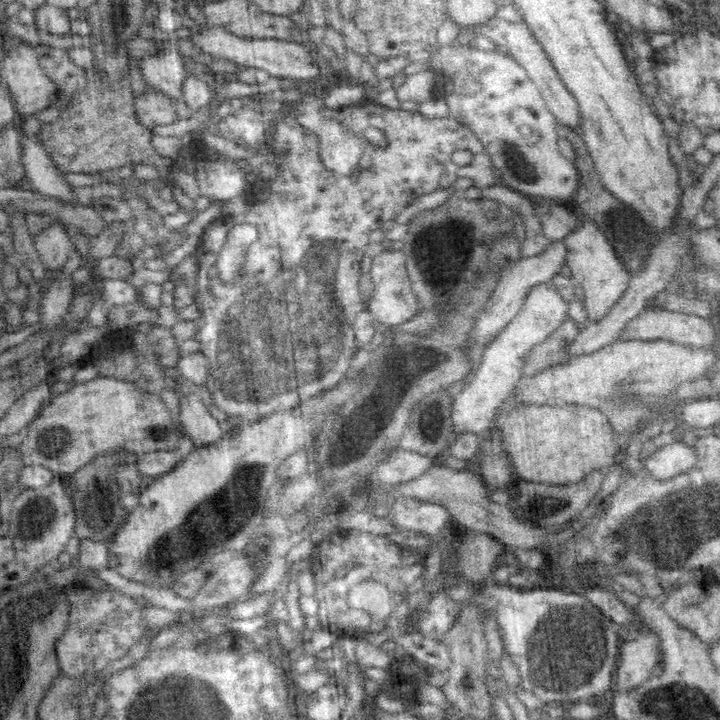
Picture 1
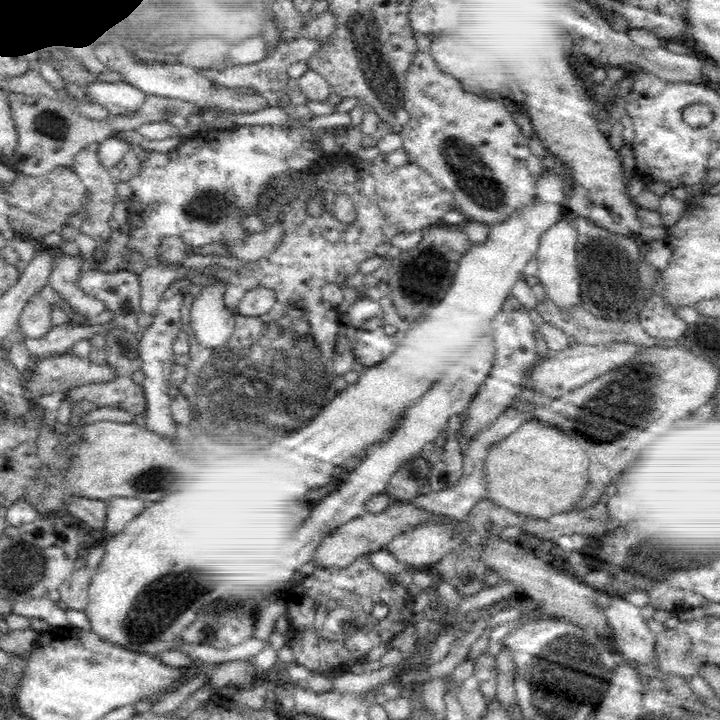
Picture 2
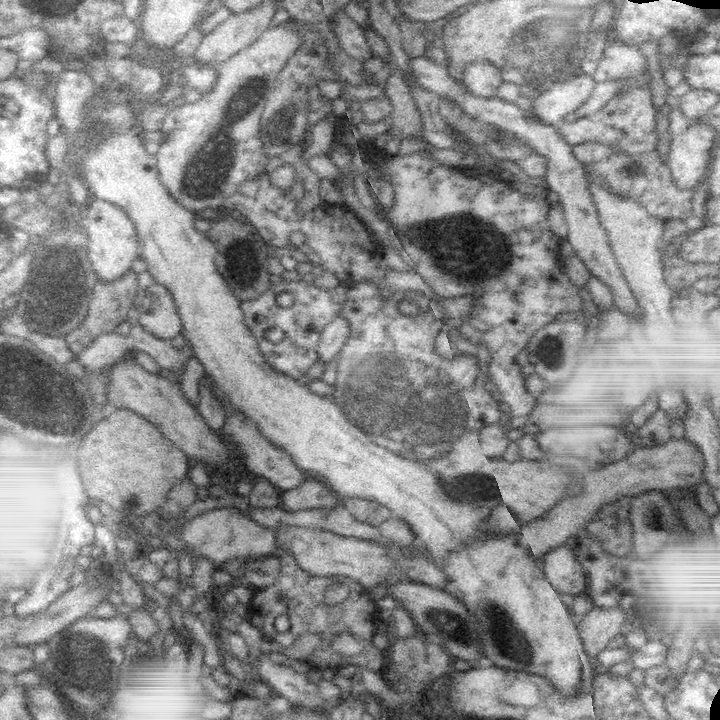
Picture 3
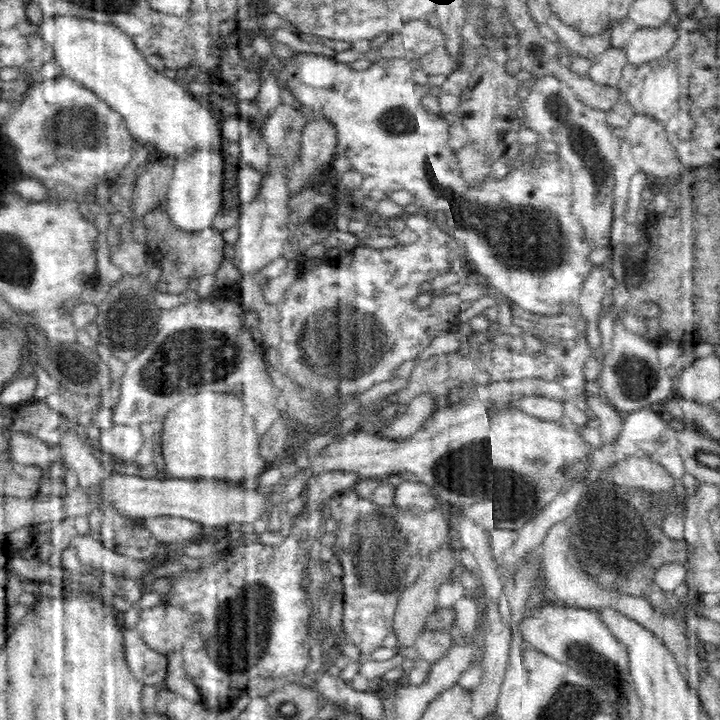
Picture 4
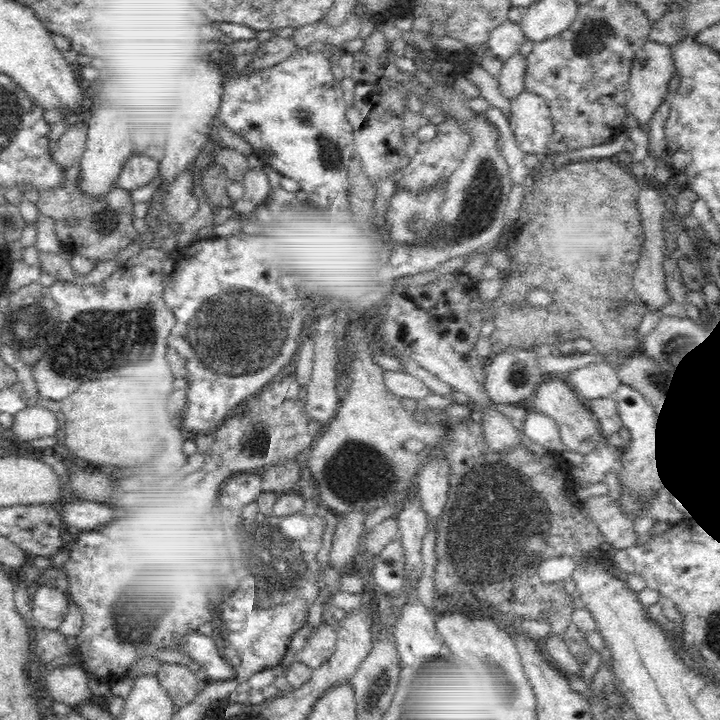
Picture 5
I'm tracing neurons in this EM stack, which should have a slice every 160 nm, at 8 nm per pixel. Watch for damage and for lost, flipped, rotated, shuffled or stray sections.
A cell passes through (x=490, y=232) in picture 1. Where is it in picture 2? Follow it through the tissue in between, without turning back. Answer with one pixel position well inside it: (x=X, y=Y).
(x=423, y=276)

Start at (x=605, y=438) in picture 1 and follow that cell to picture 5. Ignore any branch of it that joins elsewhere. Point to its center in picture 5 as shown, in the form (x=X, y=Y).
(x=107, y=422)

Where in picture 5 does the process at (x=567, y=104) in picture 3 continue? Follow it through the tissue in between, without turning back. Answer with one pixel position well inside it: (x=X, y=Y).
(x=555, y=10)

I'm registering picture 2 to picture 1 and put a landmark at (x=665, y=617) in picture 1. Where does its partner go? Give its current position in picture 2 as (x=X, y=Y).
(x=653, y=650)

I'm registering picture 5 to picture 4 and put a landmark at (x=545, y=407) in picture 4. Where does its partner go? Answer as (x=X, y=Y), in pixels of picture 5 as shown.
(x=431, y=396)

